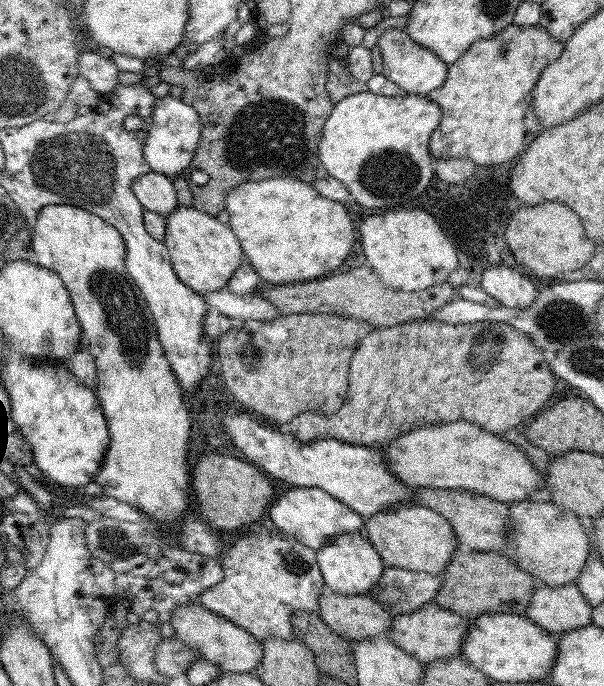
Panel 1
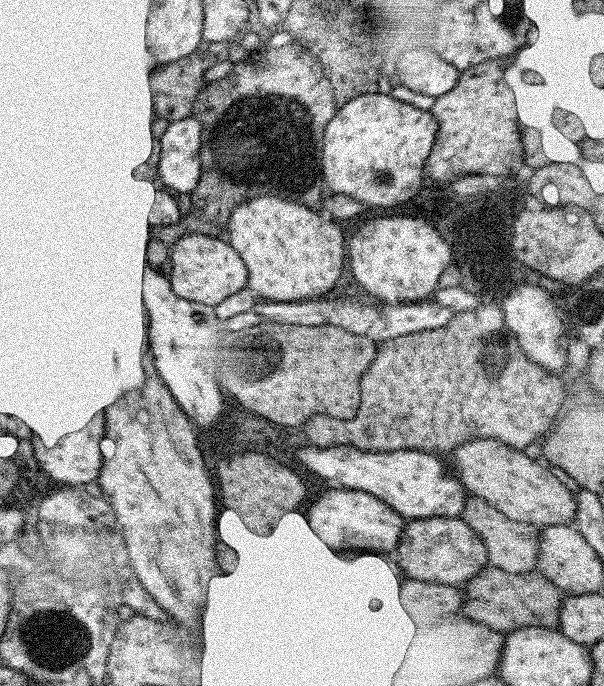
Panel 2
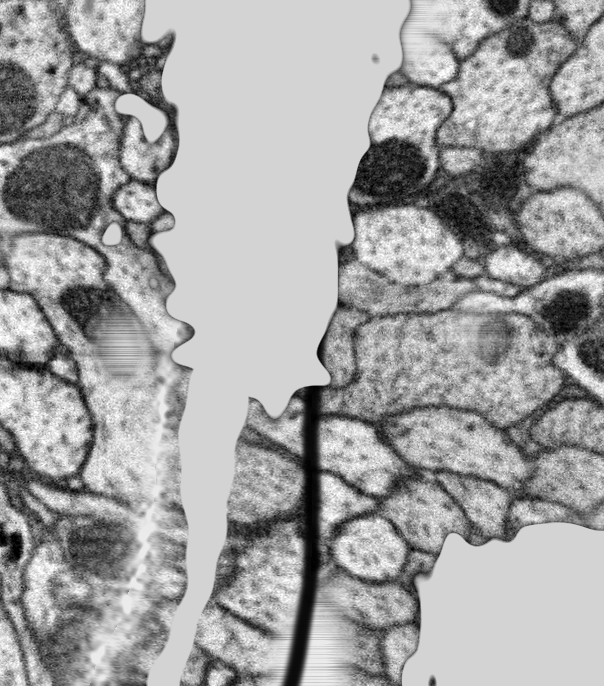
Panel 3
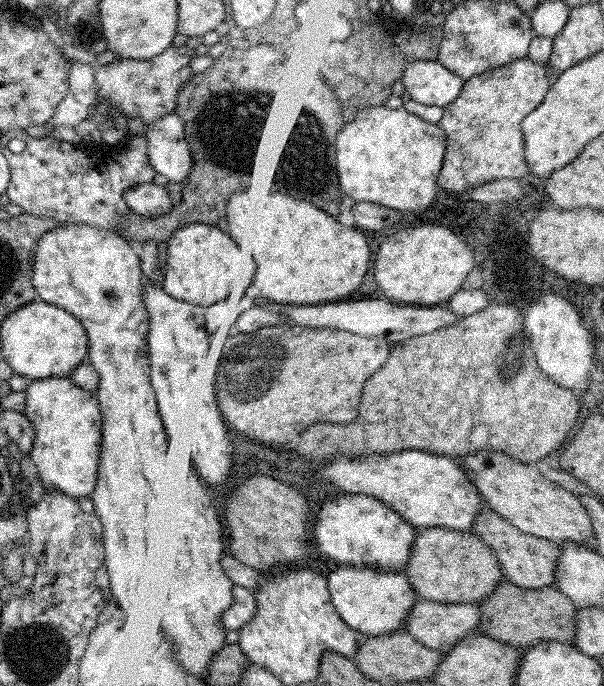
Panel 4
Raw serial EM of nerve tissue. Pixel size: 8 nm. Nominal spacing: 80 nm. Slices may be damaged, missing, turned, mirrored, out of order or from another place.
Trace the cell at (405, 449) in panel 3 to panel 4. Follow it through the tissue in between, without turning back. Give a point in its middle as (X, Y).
(525, 498)

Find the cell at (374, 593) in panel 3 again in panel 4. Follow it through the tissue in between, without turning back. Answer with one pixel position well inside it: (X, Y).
(395, 659)

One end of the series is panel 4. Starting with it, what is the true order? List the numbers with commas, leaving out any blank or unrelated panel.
4, 2, 1, 3

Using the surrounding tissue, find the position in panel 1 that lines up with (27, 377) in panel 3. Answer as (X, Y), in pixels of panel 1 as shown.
(43, 373)

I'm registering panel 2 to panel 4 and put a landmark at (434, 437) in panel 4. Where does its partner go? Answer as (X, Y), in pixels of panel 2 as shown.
(430, 438)

